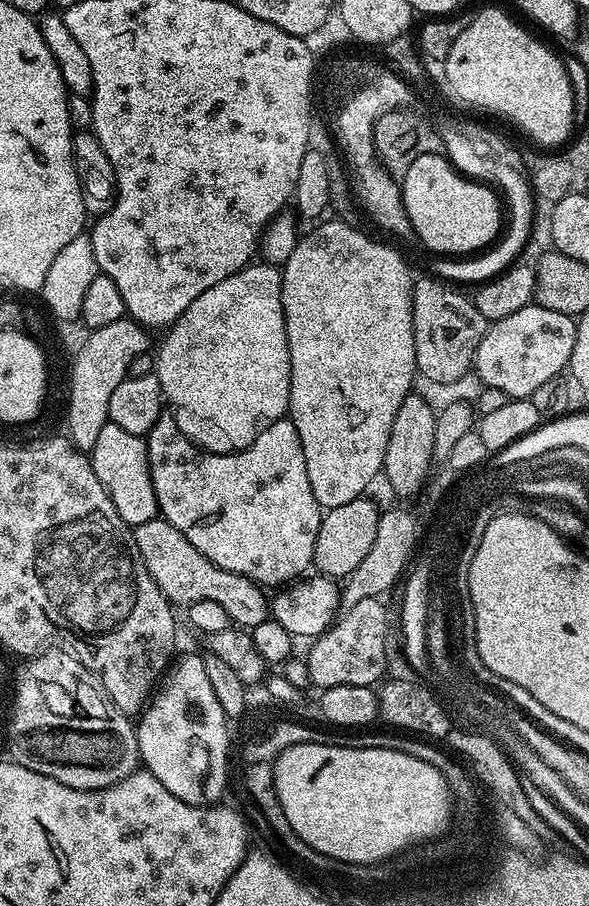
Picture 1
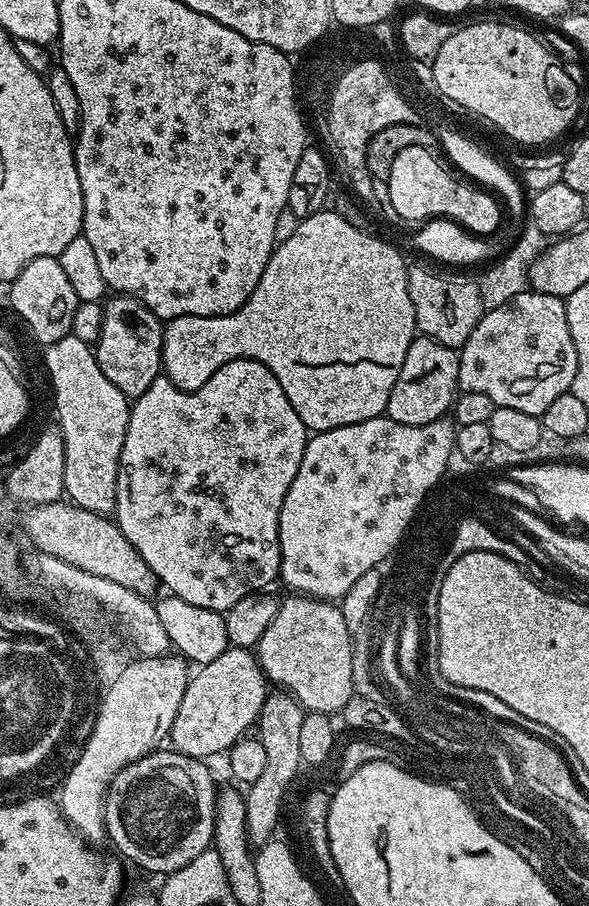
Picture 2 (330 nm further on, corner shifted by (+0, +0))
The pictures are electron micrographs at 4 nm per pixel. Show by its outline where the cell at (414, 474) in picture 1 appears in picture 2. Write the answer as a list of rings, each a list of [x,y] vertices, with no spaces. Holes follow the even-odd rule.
[[[417,335],[410,350],[406,350],[406,362],[398,370],[398,382],[390,390],[386,415],[394,422],[402,422],[402,426],[426,426],[426,422],[441,419],[453,407],[458,395],[459,365],[457,349],[442,346],[442,342],[434,342],[429,336]]]

